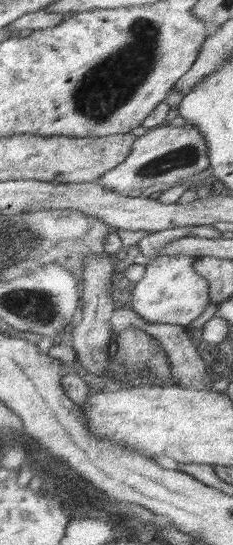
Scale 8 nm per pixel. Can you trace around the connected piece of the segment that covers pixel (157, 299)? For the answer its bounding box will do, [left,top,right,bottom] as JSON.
[132,255,210,326]

